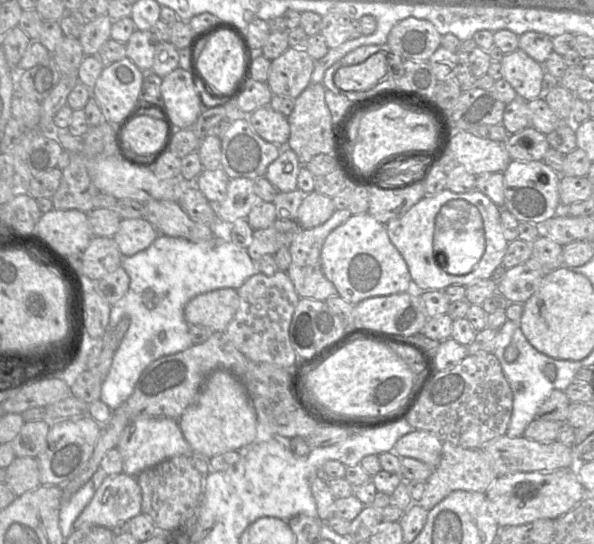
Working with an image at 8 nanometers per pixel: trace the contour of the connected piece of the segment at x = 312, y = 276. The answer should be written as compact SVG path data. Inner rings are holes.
M348 209L336 210L324 224L311 229L301 229L289 245L291 263L286 273L300 298L326 301L331 296L338 296L337 289L322 272L321 250L327 236L334 229L344 224L351 215Z

